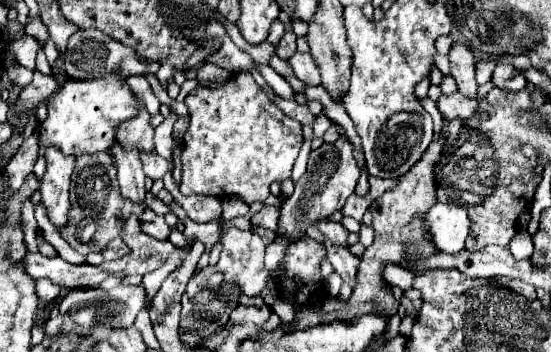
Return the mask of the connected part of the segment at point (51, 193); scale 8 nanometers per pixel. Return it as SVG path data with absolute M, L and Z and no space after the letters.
M56 146L46 148L46 174L40 192L48 216L56 224L56 228L64 226L66 214L70 210L68 188L70 188L70 176L74 172L74 164L76 164L76 156L64 154Z

